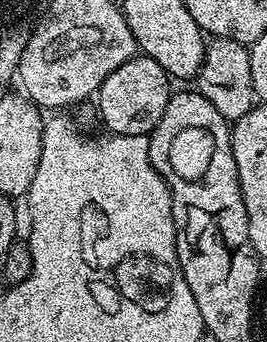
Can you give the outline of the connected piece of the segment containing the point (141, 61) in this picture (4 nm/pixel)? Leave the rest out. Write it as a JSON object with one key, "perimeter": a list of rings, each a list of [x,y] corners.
{"perimeter":[[[135,56],[116,72],[112,72],[100,84],[96,95],[98,102],[98,114],[102,122],[107,126],[110,134],[120,136],[149,136],[160,124],[160,116],[164,116],[164,108],[168,108],[168,100],[172,93],[172,79],[169,74],[156,64],[156,60],[145,56]]]}

